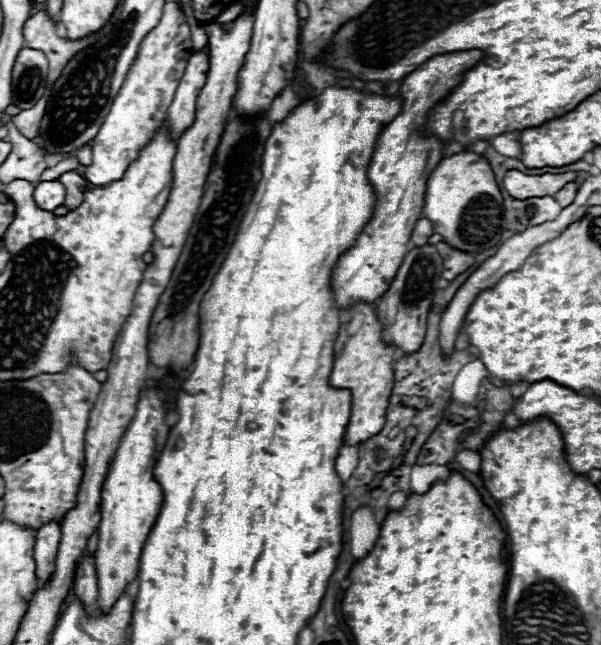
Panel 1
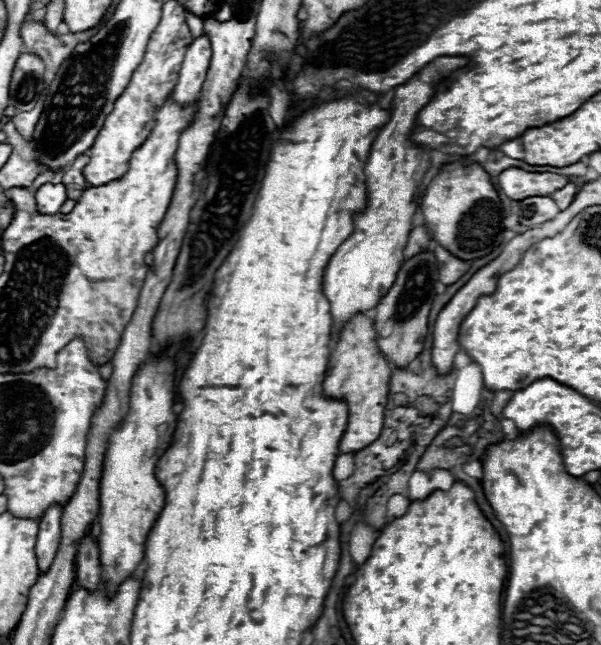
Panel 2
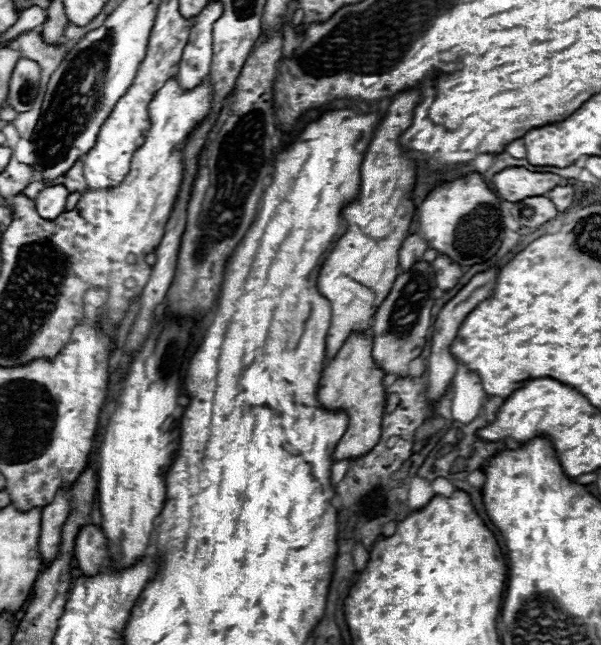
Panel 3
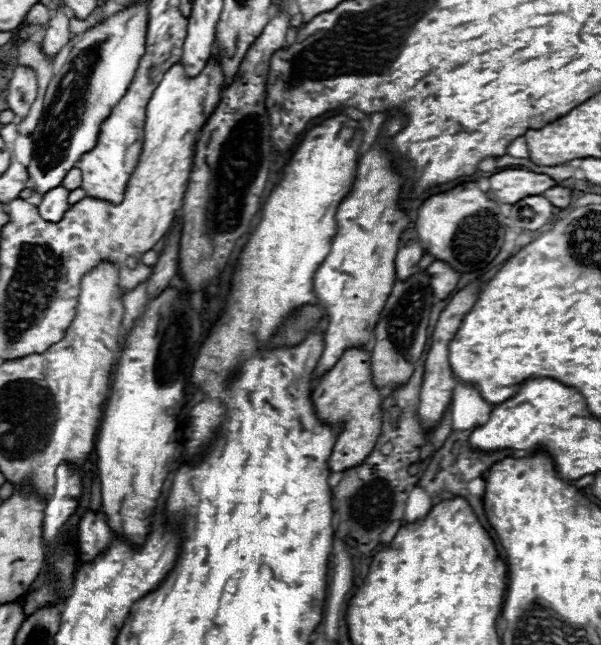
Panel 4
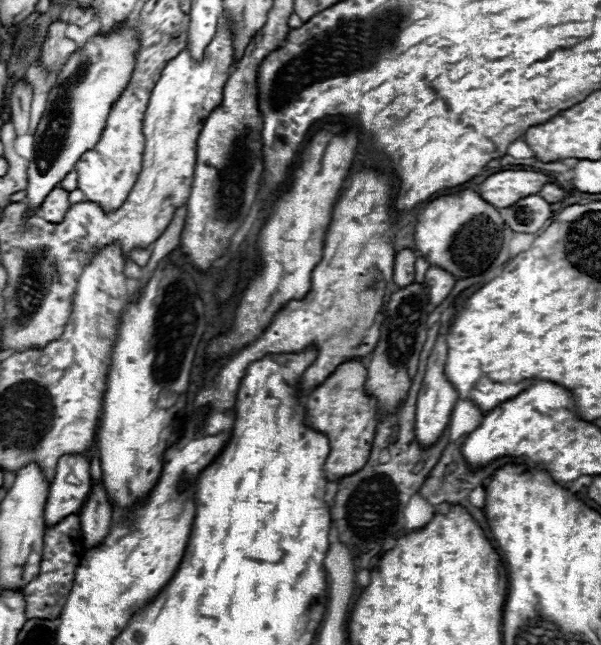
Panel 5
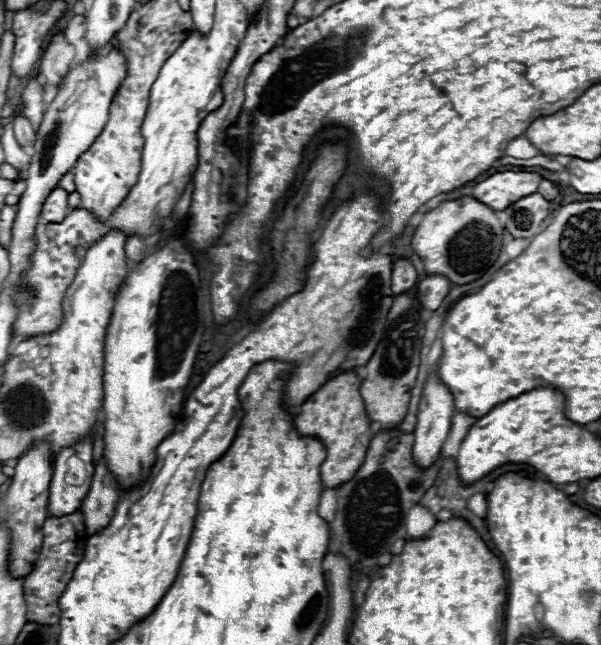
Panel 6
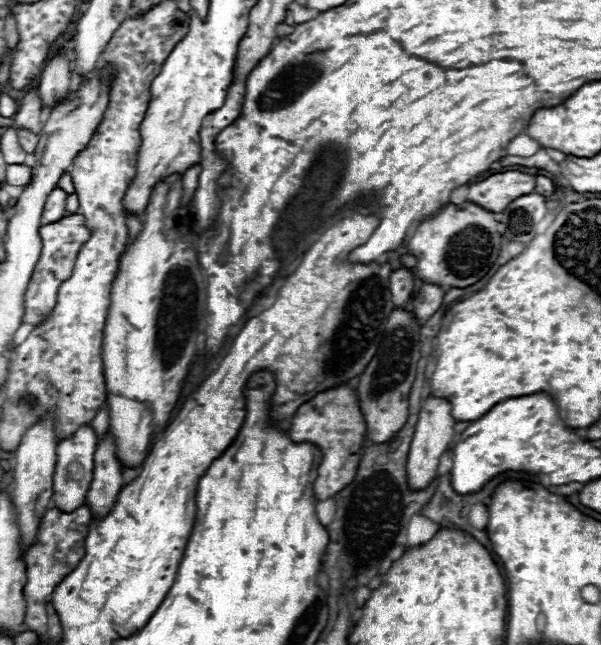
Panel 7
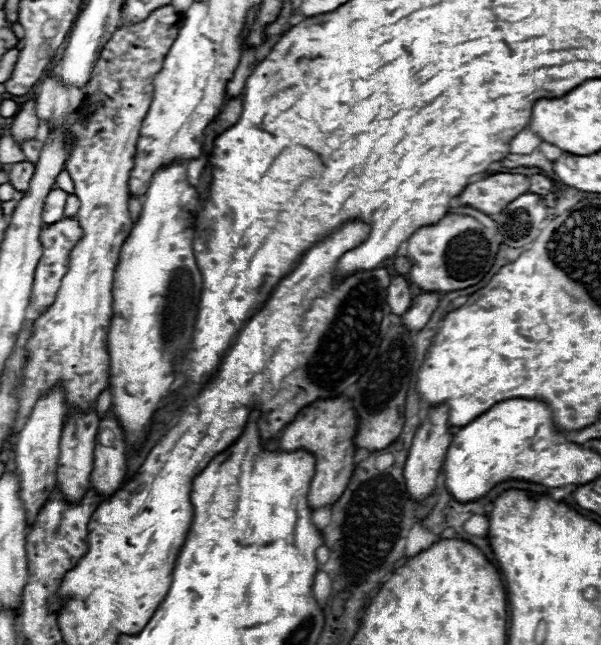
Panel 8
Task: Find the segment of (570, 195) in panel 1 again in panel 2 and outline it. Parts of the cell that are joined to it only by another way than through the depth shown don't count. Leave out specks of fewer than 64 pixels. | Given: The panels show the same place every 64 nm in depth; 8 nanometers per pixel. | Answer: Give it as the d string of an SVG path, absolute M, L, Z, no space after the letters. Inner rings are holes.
M566 184L564 188L560 188L560 190L556 190L556 192L552 192L550 194L550 198L558 204L558 208L560 210L564 210L564 208L568 208L570 204L572 204L572 200L574 200L574 196L576 196L576 184Z

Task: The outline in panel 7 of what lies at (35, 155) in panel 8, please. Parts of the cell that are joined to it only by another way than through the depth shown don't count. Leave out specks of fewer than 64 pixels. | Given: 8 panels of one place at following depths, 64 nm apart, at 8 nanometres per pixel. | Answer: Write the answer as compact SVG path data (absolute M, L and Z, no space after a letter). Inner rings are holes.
M20 130L18 132L18 142L20 146L28 152L28 154L34 154L36 152L36 146L38 146L38 136L28 132L28 130Z

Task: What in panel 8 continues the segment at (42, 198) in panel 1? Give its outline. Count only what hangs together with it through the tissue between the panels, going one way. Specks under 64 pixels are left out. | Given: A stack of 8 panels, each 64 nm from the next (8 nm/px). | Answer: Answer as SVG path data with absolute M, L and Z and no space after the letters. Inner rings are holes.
M50 190L44 202L44 210L42 210L42 222L44 224L54 224L62 218L64 214L64 204L66 204L66 192L58 190Z

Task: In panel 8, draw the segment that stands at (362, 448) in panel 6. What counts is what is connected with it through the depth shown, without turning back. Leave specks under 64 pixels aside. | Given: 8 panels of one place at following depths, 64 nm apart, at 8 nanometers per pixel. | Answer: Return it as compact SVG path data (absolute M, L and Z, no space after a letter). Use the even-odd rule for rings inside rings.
M338 396L332 400L318 400L316 404L310 404L300 412L300 416L296 416L296 420L292 420L292 424L284 428L284 434L280 434L278 448L282 452L308 450L316 458L316 470L308 490L308 506L312 510L336 504L336 500L348 486L348 480L354 472L356 454L352 444L352 432L356 432L356 412L352 410L350 400Z

